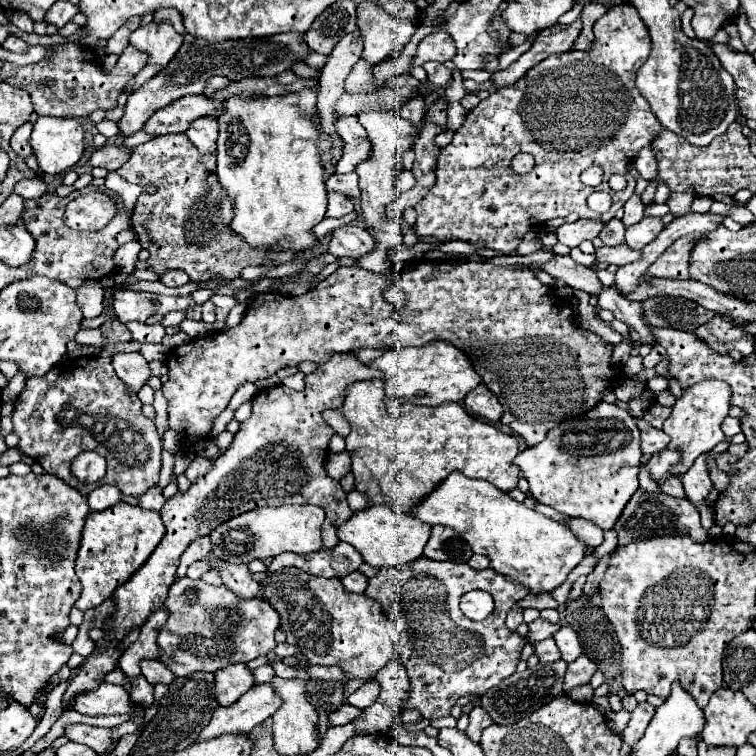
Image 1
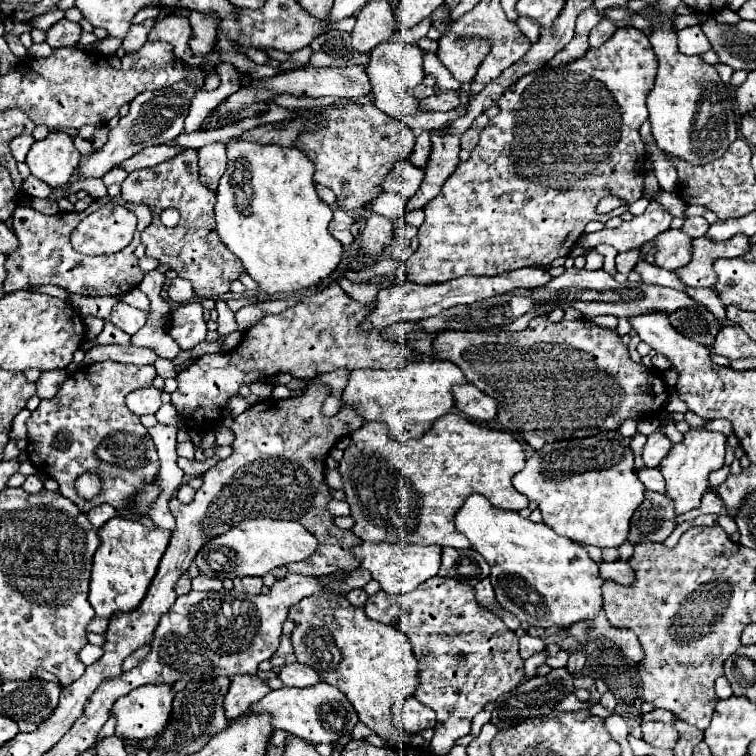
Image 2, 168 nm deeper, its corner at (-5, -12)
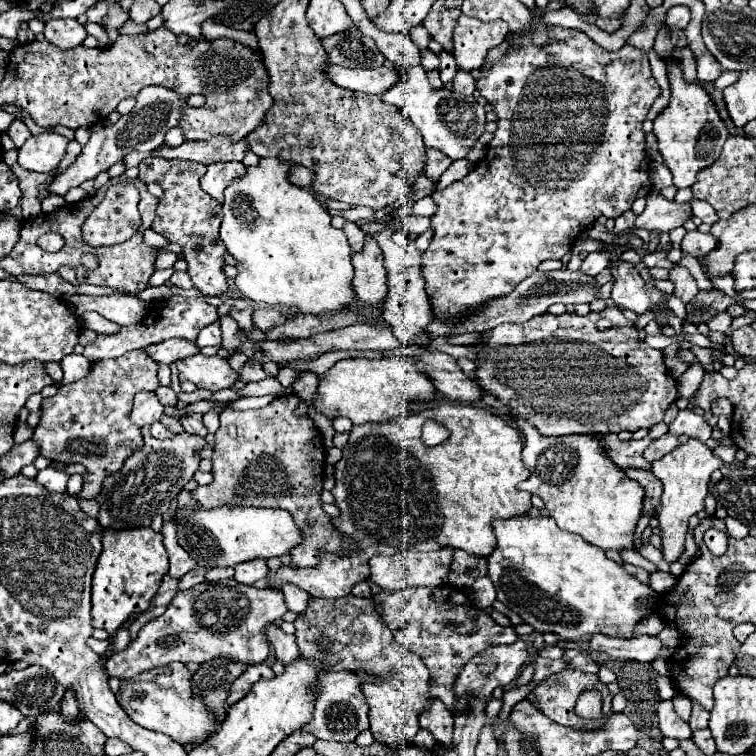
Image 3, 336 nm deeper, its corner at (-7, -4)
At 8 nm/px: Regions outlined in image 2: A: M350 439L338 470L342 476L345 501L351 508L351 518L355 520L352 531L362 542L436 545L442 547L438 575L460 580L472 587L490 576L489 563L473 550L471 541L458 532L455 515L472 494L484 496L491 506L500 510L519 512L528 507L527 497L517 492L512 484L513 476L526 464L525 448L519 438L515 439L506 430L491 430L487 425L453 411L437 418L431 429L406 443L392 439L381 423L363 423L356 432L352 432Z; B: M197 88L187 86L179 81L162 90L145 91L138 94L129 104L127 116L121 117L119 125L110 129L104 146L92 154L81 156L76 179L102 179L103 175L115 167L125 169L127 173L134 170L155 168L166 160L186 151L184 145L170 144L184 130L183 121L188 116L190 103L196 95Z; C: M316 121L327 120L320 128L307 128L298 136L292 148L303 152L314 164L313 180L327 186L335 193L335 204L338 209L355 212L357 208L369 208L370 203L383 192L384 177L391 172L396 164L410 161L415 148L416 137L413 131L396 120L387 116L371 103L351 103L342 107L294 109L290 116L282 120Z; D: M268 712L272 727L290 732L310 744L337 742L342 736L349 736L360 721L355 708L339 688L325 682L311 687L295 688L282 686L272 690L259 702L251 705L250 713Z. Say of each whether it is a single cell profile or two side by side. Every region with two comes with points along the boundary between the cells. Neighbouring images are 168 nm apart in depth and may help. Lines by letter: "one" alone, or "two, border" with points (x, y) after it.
A: two, border (472, 547), (457, 548), (446, 546), (442, 548)
B: two, border (169, 143), (147, 146), (126, 159), (120, 166)
C: one
D: one

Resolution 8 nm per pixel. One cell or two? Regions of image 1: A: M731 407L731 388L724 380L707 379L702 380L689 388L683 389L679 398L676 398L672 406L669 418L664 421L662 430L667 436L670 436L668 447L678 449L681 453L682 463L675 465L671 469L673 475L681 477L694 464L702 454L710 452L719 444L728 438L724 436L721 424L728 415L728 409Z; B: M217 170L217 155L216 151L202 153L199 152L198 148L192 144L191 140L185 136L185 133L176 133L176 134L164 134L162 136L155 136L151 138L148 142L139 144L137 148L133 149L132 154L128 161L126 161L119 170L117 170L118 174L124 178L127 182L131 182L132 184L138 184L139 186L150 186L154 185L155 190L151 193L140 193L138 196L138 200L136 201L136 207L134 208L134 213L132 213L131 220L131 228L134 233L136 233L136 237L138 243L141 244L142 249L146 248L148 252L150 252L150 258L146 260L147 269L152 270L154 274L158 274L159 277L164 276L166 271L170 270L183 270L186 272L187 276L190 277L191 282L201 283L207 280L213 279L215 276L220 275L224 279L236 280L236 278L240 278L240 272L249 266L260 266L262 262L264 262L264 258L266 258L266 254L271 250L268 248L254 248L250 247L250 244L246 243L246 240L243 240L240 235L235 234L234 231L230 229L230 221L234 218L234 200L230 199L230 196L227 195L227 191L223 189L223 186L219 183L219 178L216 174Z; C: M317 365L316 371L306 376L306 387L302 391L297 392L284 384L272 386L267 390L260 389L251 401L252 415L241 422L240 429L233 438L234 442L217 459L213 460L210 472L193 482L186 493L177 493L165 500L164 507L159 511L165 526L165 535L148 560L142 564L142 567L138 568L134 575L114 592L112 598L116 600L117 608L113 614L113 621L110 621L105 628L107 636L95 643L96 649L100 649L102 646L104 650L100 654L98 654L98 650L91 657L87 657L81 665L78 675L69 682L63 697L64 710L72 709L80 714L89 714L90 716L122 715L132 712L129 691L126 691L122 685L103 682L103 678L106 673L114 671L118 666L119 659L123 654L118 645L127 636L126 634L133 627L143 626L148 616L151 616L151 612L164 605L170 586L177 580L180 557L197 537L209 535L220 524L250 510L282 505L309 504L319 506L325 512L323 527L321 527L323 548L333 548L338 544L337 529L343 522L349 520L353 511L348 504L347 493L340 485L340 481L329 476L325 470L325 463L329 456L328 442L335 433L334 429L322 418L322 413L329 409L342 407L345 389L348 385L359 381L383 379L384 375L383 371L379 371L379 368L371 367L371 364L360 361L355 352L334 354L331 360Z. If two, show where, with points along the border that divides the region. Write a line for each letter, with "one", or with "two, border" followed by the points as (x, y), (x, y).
A: one
B: one
C: two, border (103, 682), (92, 689), (80, 691), (70, 701), (71, 708)

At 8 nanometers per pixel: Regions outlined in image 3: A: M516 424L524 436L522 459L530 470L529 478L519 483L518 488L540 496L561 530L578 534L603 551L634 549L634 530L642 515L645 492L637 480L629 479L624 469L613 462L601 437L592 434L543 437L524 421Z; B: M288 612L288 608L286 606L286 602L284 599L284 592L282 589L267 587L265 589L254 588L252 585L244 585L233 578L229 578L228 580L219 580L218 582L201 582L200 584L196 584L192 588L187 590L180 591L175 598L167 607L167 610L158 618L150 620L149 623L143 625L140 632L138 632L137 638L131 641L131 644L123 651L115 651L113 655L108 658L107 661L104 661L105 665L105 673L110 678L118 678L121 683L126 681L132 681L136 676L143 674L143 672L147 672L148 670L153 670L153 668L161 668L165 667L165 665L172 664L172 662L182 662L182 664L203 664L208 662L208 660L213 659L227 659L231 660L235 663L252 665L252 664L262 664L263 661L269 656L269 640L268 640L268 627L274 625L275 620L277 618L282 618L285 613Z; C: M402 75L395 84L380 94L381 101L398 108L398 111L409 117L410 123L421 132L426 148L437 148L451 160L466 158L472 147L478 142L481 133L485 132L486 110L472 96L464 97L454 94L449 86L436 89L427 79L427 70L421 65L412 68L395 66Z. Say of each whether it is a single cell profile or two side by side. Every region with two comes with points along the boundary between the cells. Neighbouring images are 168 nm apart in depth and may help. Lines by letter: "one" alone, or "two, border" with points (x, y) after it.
A: one
B: one
C: one

